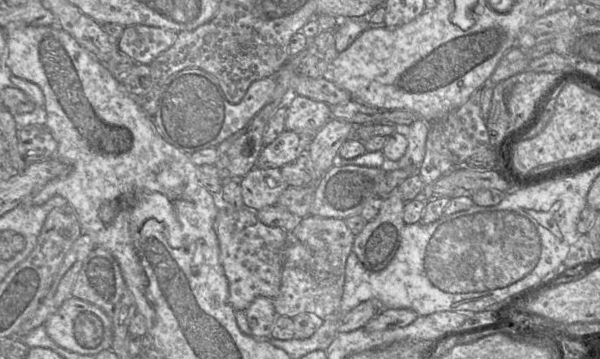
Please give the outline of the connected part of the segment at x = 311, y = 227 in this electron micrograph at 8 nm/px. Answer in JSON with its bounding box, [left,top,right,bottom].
[272,215,355,320]

